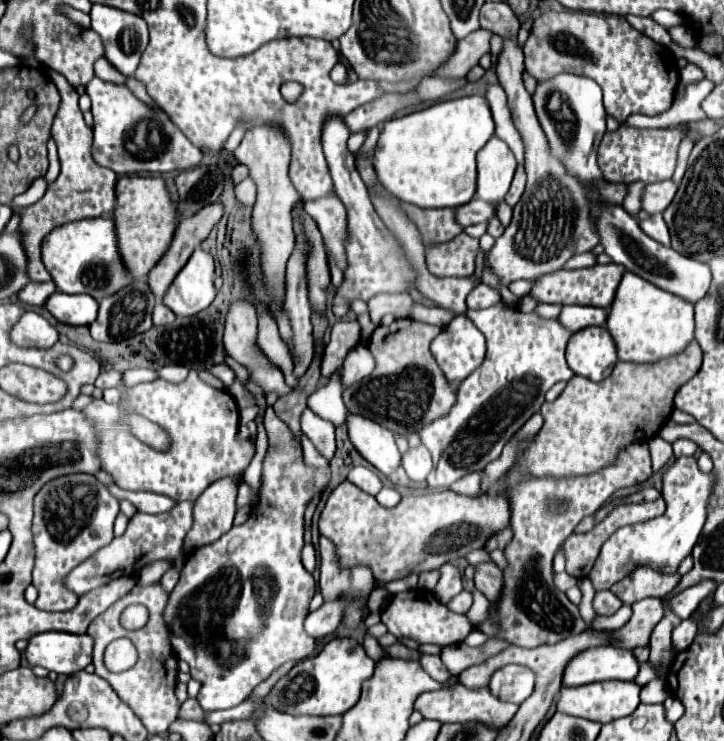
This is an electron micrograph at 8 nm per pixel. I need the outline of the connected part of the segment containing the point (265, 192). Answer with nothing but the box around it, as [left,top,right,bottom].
[233,123,301,299]

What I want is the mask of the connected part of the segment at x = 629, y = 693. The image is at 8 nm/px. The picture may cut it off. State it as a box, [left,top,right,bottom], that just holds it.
[557,681,641,723]

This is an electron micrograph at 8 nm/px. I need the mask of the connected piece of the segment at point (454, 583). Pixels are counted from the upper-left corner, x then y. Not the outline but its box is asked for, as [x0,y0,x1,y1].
[435,563,463,605]

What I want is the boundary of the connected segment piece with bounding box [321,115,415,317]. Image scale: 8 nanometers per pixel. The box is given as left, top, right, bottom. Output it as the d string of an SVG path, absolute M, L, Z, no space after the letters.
M327 115L321 123L321 145L325 159L329 163L329 171L335 183L337 197L343 201L347 209L347 229L349 229L349 241L347 241L347 271L345 281L335 293L333 301L333 313L337 317L343 317L349 311L351 299L363 299L369 301L377 293L401 293L407 291L407 285L413 283L411 269L407 267L407 261L403 259L403 251L399 251L399 243L391 239L389 231L383 227L383 221L373 209L371 197L367 193L365 183L361 181L361 175L355 167L355 155L347 149L347 139L351 131L345 125L343 115Z

